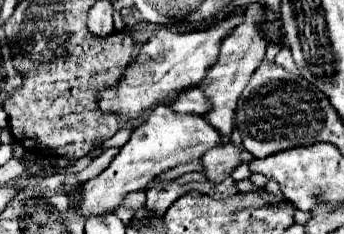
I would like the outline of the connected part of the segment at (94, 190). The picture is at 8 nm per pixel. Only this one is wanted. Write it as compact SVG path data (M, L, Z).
M156 106L146 122L142 122L130 136L130 140L120 148L120 154L112 160L112 164L96 178L82 184L82 196L80 196L80 214L84 218L90 218L92 214L112 214L116 206L124 200L126 194L144 190L146 184L156 178L158 174L178 166L186 164L190 160L200 158L206 150L212 146L218 146L220 142L226 142L216 134L214 126L208 126L202 116L198 114L178 114L170 110L168 106Z

